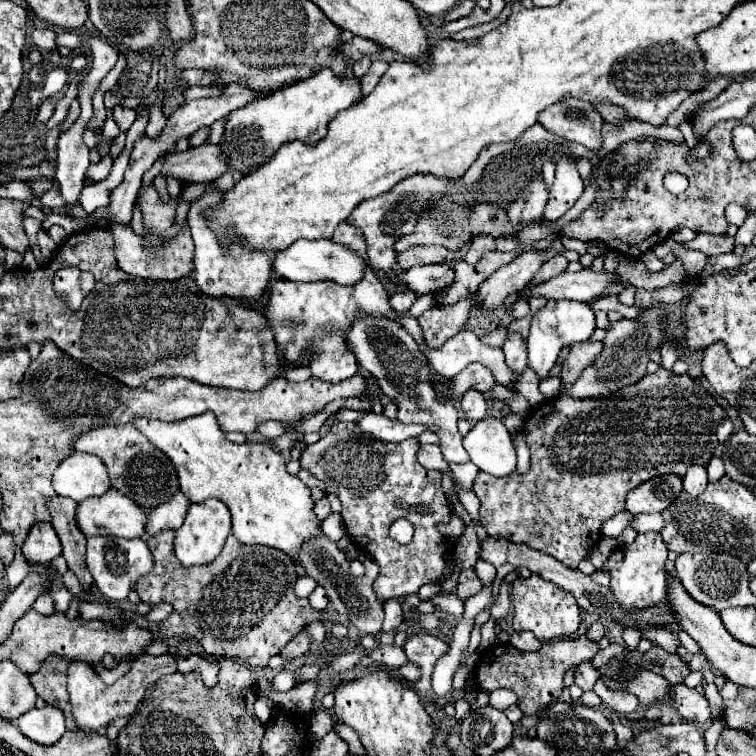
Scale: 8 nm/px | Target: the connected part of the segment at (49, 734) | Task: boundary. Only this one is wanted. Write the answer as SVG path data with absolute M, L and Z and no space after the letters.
M44 705L40 709L34 707L18 717L14 723L28 739L42 745L56 743L66 731L66 717L56 705Z

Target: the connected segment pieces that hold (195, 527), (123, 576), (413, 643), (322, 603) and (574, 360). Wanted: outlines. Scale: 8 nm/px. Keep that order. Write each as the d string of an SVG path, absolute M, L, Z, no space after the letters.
M206 499L202 503L192 503L188 507L188 515L186 515L182 527L176 529L176 537L174 537L174 553L176 553L178 561L184 567L206 565L206 563L214 561L224 547L230 527L232 527L230 511L220 499Z
M92 535L86 539L86 565L94 577L96 587L110 599L126 599L136 587L138 579L152 573L154 557L142 539L122 539L110 535Z
M414 633L408 637L404 651L408 661L416 663L422 669L422 679L412 683L416 691L424 695L424 703L430 705L430 673L434 669L434 661L446 653L446 643L432 633Z
M318 585L316 589L314 589L314 593L310 595L310 605L314 607L314 609L324 609L326 605L328 605L328 595L326 595L326 591Z
M586 341L586 343L578 343L578 345L572 345L570 347L570 353L564 361L564 367L562 367L562 375L560 379L564 383L574 383L574 379L580 377L580 371L590 365L590 361L594 361L594 357L602 351L602 343L596 341Z

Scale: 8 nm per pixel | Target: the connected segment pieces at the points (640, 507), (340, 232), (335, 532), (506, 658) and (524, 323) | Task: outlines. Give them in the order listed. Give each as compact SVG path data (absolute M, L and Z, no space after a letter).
M660 475L644 481L626 497L626 511L630 513L658 513L666 509L682 491L682 477Z
M342 221L336 227L336 231L332 235L332 241L334 243L340 243L340 245L352 249L352 251L356 251L366 261L366 239L364 239L362 231L356 229L354 225L350 225L348 221Z
M330 513L324 521L322 521L322 531L326 533L326 537L330 537L332 541L340 541L344 537L344 523L340 513Z
M580 635L578 639L546 641L534 653L520 653L518 649L514 649L510 645L502 645L500 649L496 649L494 653L490 653L482 659L482 663L476 669L474 681L470 681L464 687L464 693L472 691L472 689L490 693L494 689L506 687L506 689L512 689L518 695L524 715L534 715L562 695L566 671L576 669L582 661L590 661L596 653L598 653L598 643L588 639L586 635Z
M530 317L514 319L514 321L508 325L508 335L518 333L518 335L522 335L522 339L526 339L526 337L528 337L528 327L530 327Z

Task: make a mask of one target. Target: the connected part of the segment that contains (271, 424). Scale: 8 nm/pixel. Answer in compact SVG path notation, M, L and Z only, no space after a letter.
M268 421L268 423L262 423L262 425L258 427L258 431L260 431L264 437L268 437L268 439L276 439L276 437L284 435L286 427L284 427L282 423L276 423L276 421Z

